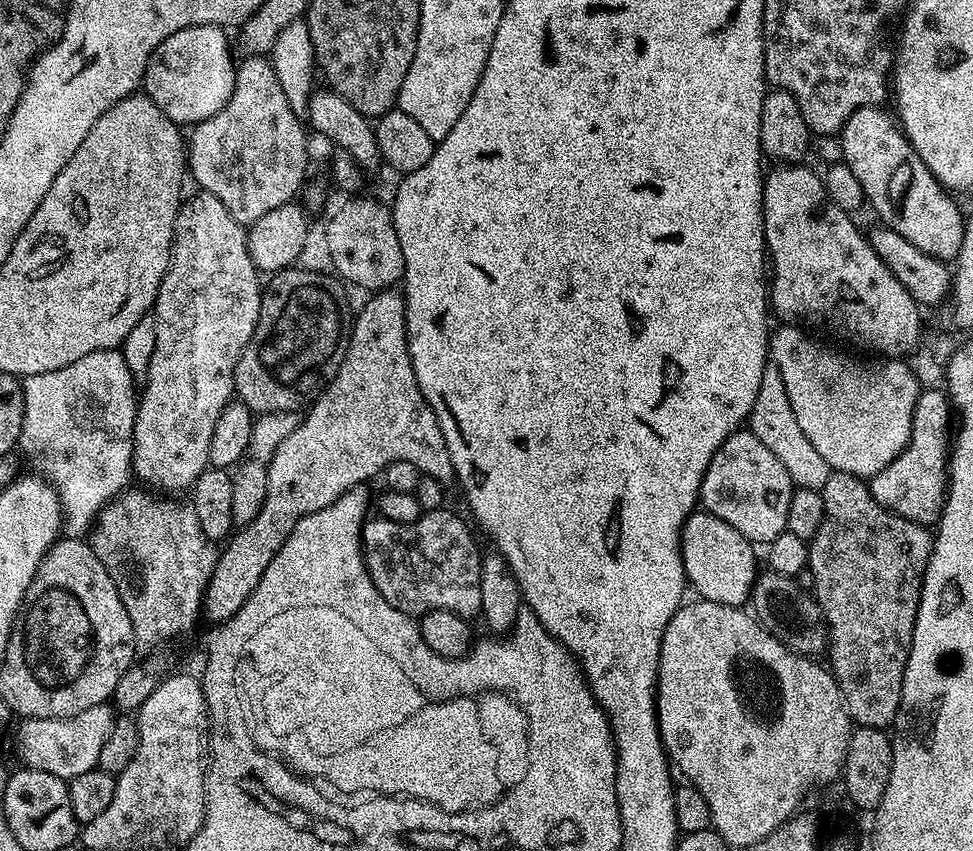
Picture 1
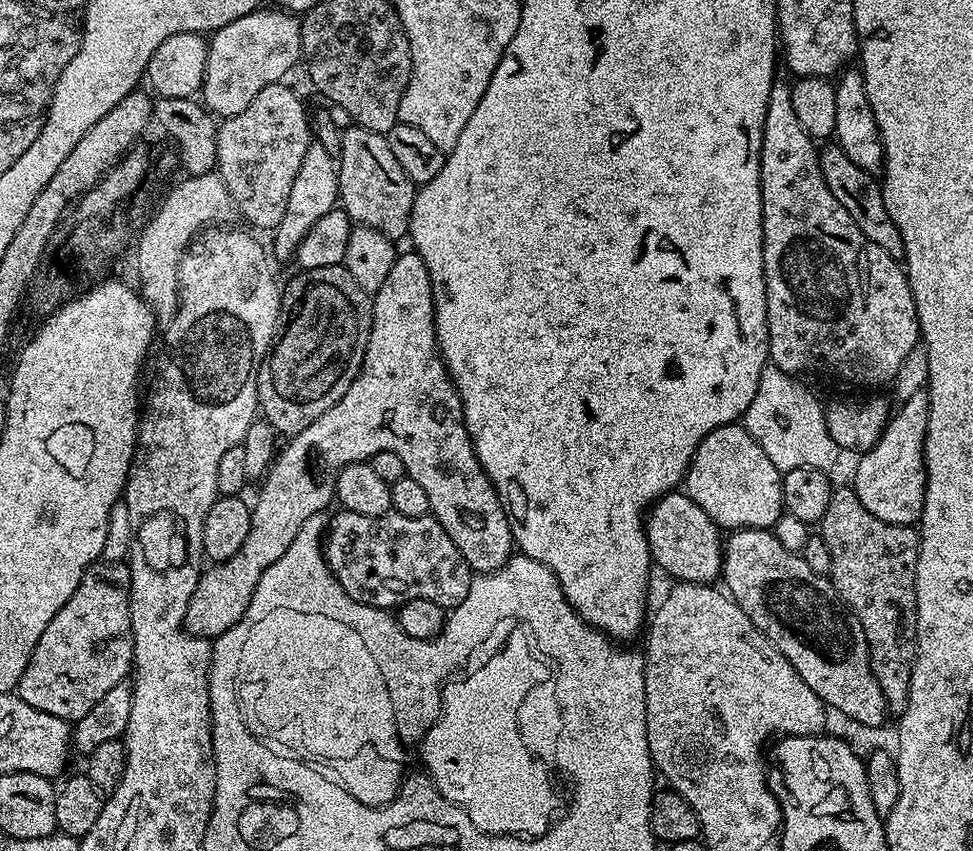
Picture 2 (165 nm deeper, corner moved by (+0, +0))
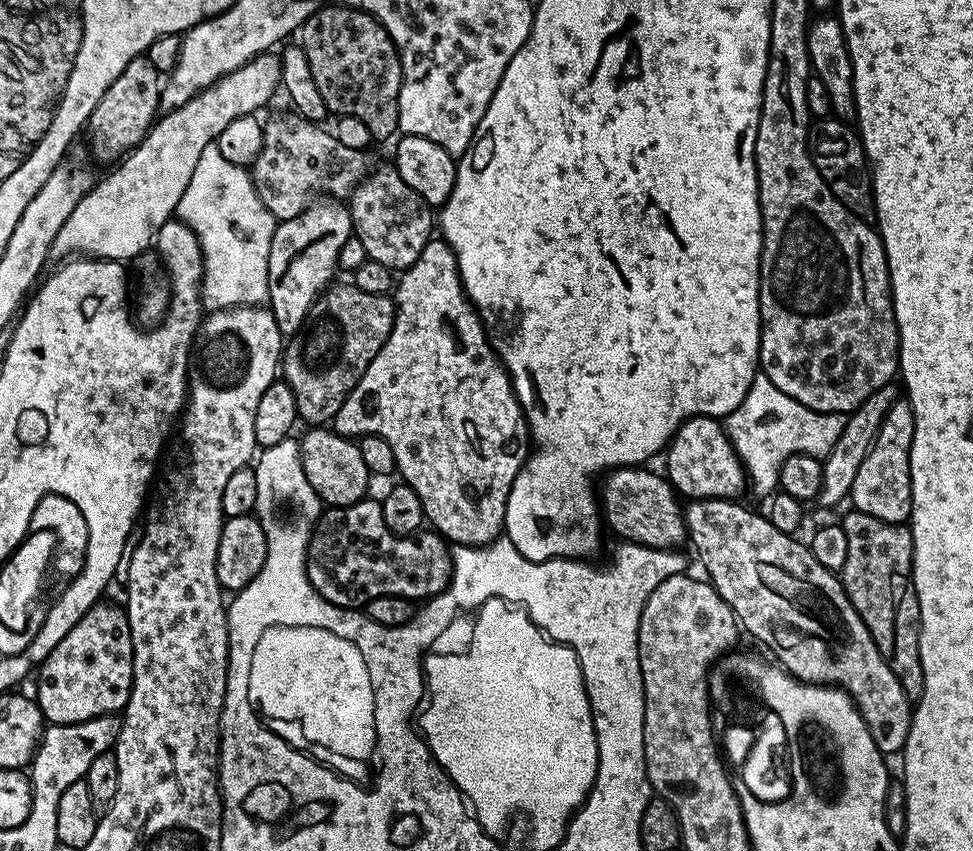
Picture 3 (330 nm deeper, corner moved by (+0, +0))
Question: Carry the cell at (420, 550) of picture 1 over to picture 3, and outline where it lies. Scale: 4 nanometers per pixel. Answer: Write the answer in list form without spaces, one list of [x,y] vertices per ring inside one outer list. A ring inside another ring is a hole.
[[[365,498],[345,508],[329,507],[321,511],[320,519],[312,529],[312,539],[308,541],[308,577],[314,590],[339,608],[358,609],[383,596],[427,602],[446,591],[452,580],[452,553],[444,537],[432,530],[421,530],[414,536],[394,535],[382,518],[380,500],[372,499]]]

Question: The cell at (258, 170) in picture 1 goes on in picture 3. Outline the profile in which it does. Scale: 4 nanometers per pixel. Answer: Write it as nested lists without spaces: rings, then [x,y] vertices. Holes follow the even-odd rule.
[[[289,114],[289,116],[276,116],[272,121],[265,123],[264,141],[262,142],[261,153],[250,165],[252,181],[258,190],[258,198],[262,198],[266,210],[274,214],[277,221],[289,220],[317,198],[348,198],[352,192],[364,180],[370,171],[370,163],[356,148],[343,144],[336,136],[331,136],[319,123],[303,120],[300,116]]]

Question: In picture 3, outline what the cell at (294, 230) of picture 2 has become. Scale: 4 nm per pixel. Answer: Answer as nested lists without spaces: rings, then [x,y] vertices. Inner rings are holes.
[[[320,198],[302,214],[277,223],[270,242],[267,307],[278,322],[281,337],[291,338],[300,331],[316,299],[333,283],[342,248],[354,236],[351,211],[340,204],[334,198]]]

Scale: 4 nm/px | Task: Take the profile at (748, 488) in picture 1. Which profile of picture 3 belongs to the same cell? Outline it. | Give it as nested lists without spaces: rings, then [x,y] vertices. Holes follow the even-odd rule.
[[[695,416],[672,435],[668,443],[666,479],[688,500],[736,500],[746,492],[744,467],[730,442],[725,425],[715,416]]]

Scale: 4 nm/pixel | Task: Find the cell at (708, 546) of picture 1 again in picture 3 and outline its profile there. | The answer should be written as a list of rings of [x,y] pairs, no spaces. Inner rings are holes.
[[[616,466],[603,477],[604,489],[598,492],[603,523],[607,527],[609,524],[620,535],[619,539],[629,544],[679,549],[680,543],[685,543],[688,525],[684,523],[678,493],[661,473],[659,476],[648,470],[644,466]]]

